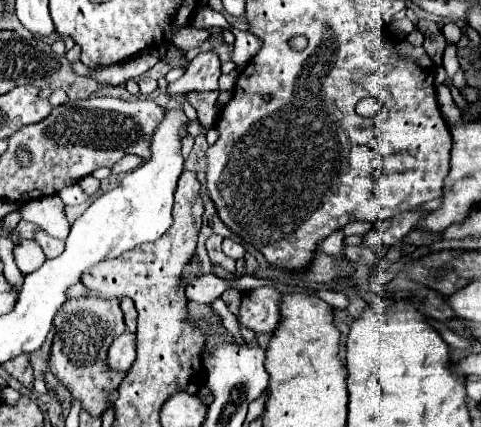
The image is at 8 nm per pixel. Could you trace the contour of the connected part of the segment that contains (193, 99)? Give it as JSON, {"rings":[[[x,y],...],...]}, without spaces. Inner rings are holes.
{"rings":[[[210,91],[206,93],[196,93],[196,95],[188,95],[188,101],[194,105],[196,113],[198,113],[198,121],[210,129],[218,117],[218,109],[216,109],[216,99],[218,99],[220,91]]]}

